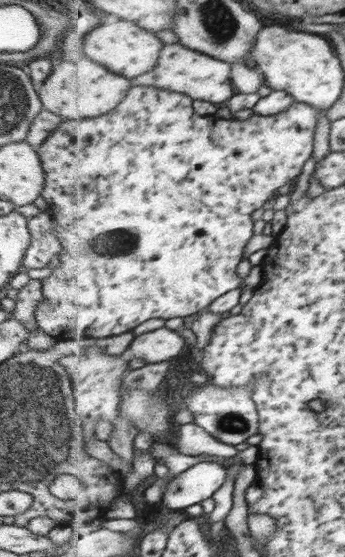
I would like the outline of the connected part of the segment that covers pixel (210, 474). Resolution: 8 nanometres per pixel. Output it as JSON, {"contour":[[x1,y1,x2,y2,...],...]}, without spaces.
{"contour":[[203,462,179,473,166,486,163,505,173,511,183,511,214,497,227,481,229,471,217,462]]}

